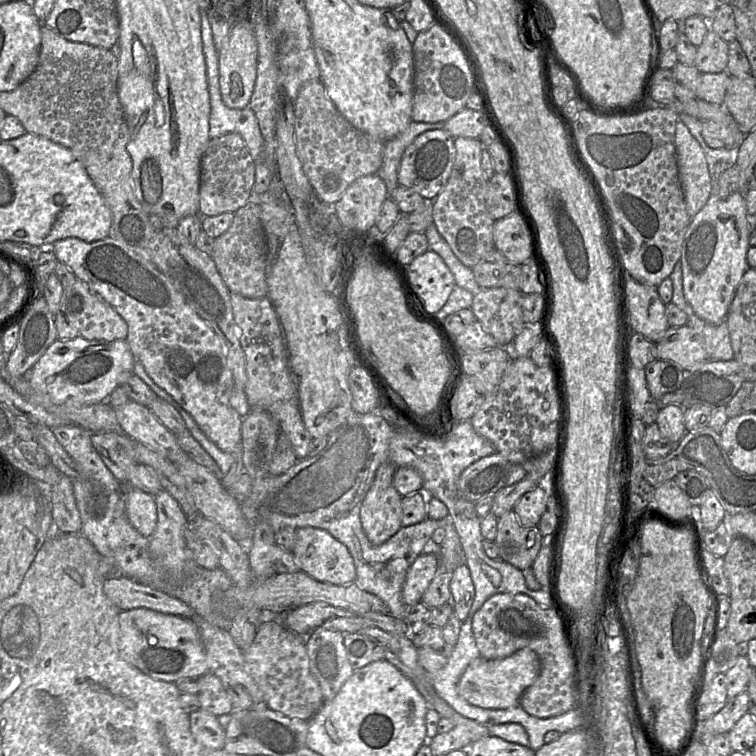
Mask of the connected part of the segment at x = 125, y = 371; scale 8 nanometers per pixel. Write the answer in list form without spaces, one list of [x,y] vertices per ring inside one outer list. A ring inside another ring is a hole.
[[[57,339],[23,377],[57,404],[93,404],[106,401],[116,387],[135,374],[134,363],[126,340]]]

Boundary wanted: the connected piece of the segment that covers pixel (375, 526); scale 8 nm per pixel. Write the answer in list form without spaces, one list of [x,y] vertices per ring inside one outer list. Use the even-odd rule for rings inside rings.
[[[371,485],[359,512],[361,526],[373,545],[381,545],[401,527],[402,496],[393,485],[379,489]]]

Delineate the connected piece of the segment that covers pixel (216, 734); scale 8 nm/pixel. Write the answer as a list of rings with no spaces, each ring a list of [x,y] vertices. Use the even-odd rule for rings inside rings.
[[[203,709],[189,713],[190,730],[195,740],[206,748],[222,749],[225,744],[225,730],[217,716]]]

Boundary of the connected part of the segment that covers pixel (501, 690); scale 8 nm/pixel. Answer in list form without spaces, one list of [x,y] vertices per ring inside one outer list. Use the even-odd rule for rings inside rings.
[[[523,648],[501,659],[474,659],[463,672],[457,690],[468,703],[488,709],[507,709],[520,705],[524,691],[537,679],[541,669],[538,655],[529,648]]]

